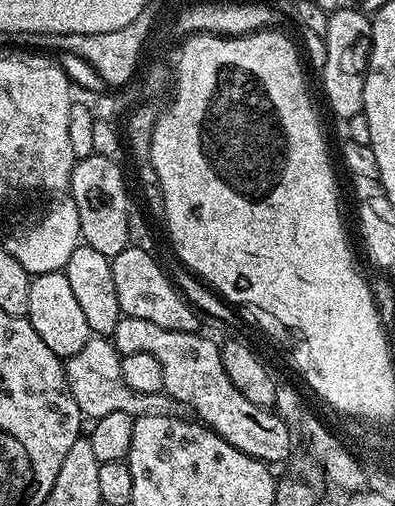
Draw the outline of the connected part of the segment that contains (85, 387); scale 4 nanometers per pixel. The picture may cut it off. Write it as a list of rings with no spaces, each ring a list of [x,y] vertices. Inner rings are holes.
[[[105,335],[90,336],[88,343],[76,355],[71,355],[64,362],[67,387],[71,387],[71,395],[75,395],[75,403],[79,403],[82,418],[96,419],[103,415],[111,415],[111,411],[127,411],[134,419],[147,415],[174,416],[179,406],[172,397],[164,392],[140,393],[127,383],[121,370],[122,354],[117,352],[112,340]]]

